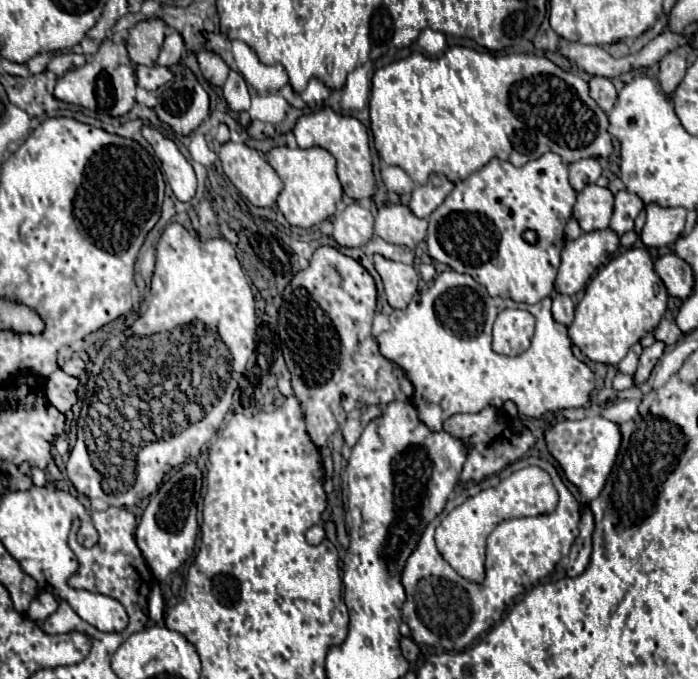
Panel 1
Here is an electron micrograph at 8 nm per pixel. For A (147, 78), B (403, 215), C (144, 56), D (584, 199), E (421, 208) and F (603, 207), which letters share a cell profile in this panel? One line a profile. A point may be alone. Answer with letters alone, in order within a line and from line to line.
A
B
C
D F
E

